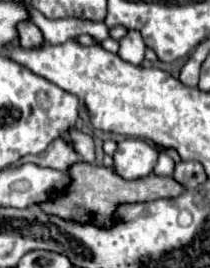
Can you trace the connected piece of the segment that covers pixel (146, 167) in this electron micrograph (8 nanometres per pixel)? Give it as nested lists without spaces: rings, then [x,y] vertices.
[[[126,138],[118,144],[118,150],[114,154],[114,170],[126,178],[146,178],[154,172],[154,166],[158,162],[158,150],[140,138]]]

